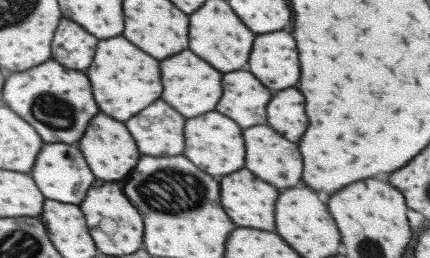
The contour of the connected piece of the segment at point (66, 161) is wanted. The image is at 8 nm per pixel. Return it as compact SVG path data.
M43 144L43 148L39 150L39 156L31 168L31 178L35 180L35 186L39 188L39 192L49 198L49 200L57 200L57 202L65 202L65 204L79 204L87 192L87 188L91 186L91 182L95 180L91 170L87 168L81 152L69 144Z

